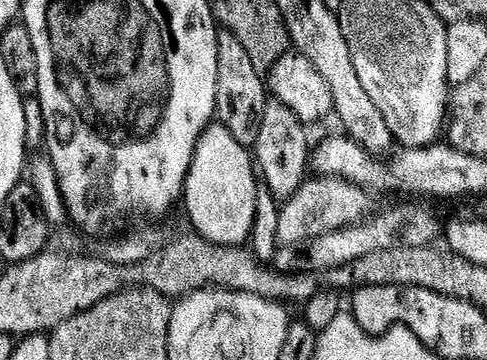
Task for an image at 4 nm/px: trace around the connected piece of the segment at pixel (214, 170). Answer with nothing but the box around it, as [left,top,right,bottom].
[184,125,260,247]

